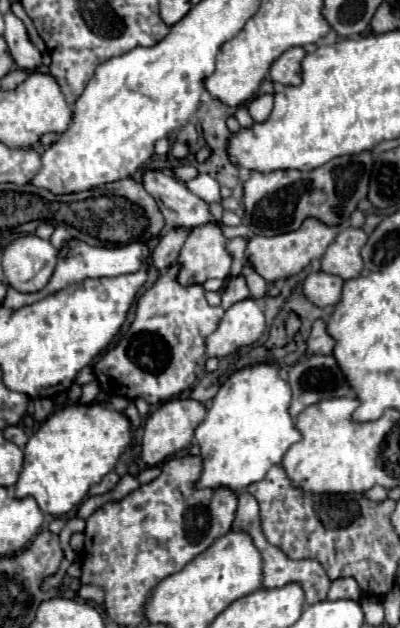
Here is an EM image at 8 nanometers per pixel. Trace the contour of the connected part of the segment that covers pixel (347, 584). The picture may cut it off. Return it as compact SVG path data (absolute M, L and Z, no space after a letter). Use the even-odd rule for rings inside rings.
M338 578L332 582L328 600L340 600L340 598L362 598L362 590L354 578Z

